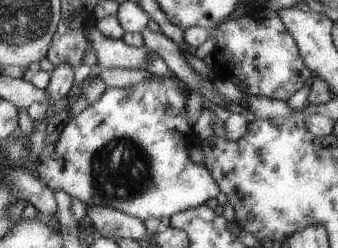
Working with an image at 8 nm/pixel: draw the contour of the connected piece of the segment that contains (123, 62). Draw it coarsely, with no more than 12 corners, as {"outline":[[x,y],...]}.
{"outline":[[85,33],[100,69],[145,68],[147,48]]}

